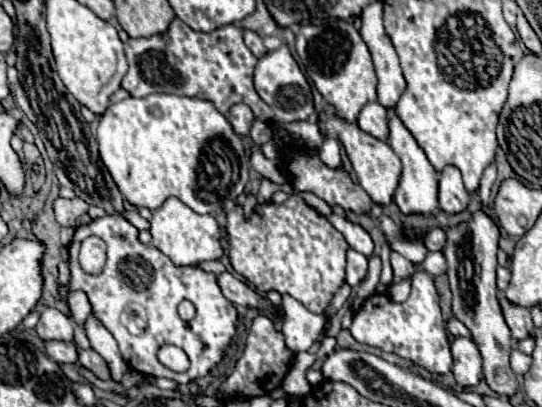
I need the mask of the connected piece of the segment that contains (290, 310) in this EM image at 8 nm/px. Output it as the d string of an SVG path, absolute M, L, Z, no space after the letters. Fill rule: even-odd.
M343 284L339 288L339 292L333 296L331 306L327 308L327 312L323 314L313 314L309 312L301 302L297 302L293 296L285 294L283 296L283 310L287 314L287 320L283 322L283 336L285 336L285 344L287 348L297 352L308 351L313 342L319 340L319 334L323 332L323 326L339 312L339 308L345 304L345 300L351 294L351 286Z

